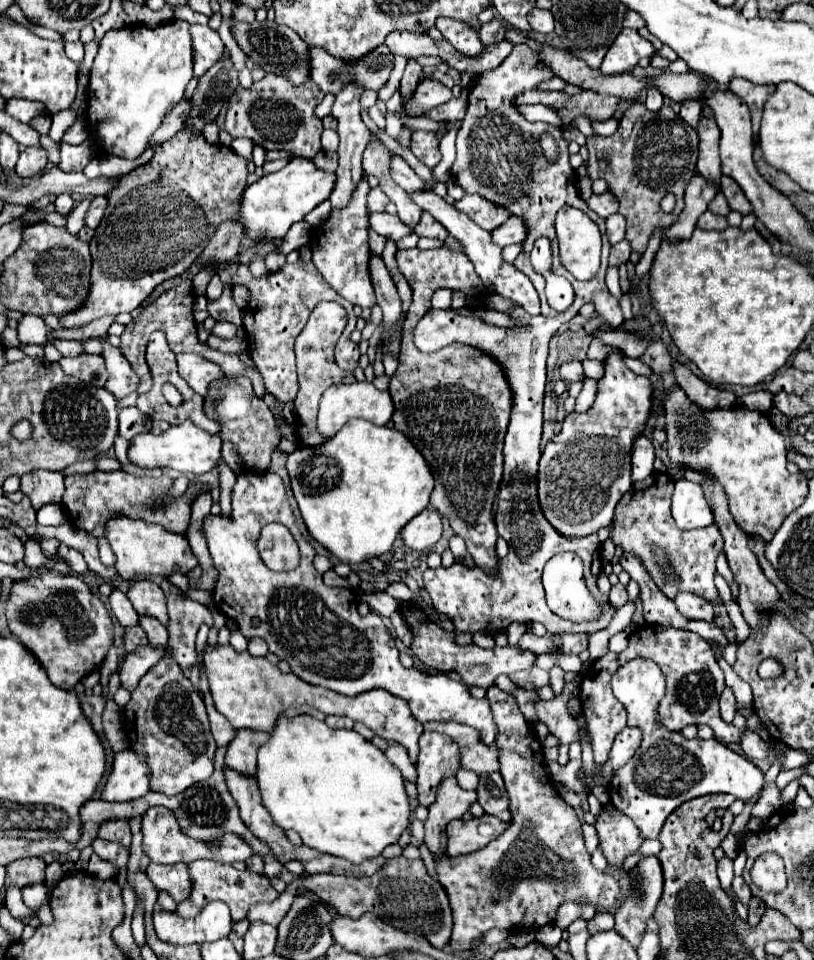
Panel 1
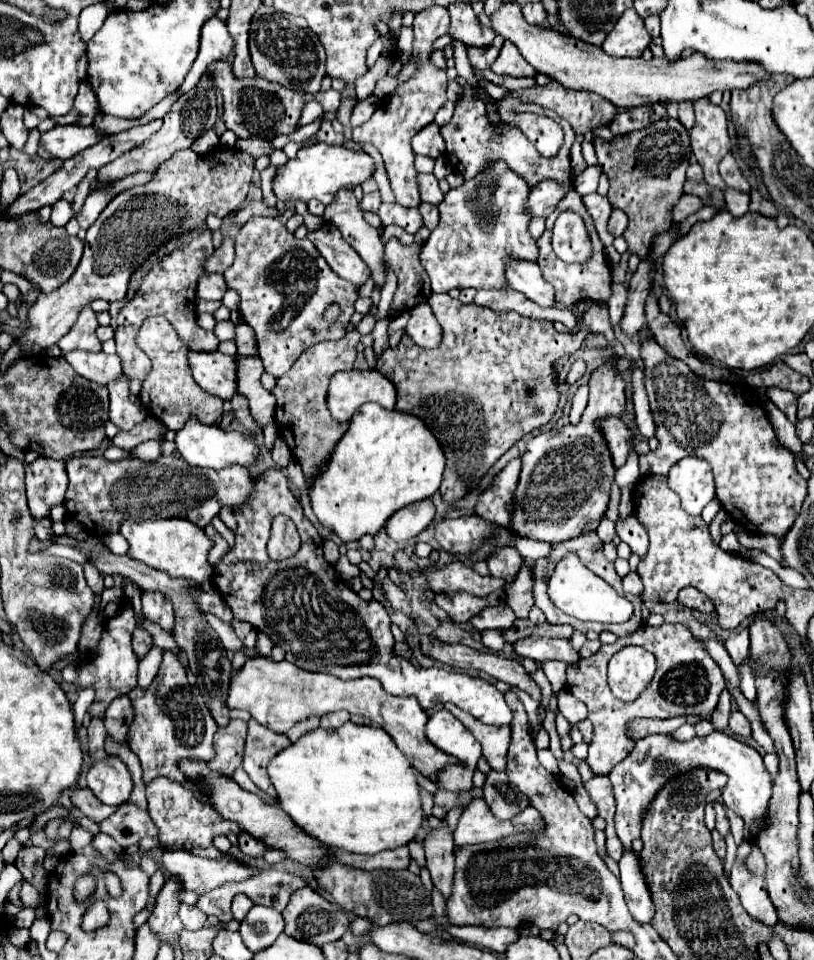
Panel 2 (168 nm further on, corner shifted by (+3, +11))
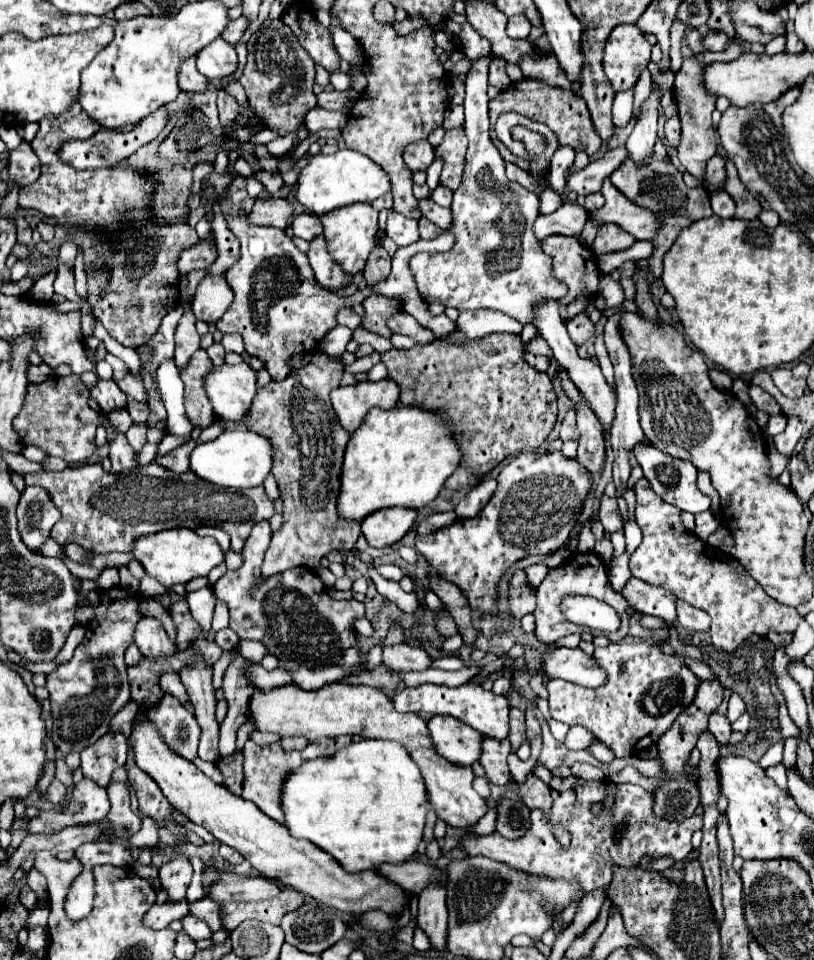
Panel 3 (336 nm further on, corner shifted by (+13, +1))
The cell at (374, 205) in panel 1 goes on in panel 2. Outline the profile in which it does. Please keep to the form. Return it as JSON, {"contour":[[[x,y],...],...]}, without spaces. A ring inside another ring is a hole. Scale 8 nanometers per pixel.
{"contour":[[[374,191],[374,193],[362,197],[360,209],[362,209],[362,211],[372,211],[372,213],[376,213],[376,211],[380,209],[380,203],[382,203],[382,201],[380,201],[380,193]]]}

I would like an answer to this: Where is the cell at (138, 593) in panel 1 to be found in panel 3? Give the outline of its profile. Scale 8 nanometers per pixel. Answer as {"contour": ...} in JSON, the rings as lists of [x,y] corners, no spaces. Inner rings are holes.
{"contour":[[[142,617],[134,631],[134,643],[138,645],[142,655],[148,657],[160,657],[160,655],[172,655],[176,653],[176,647],[168,639],[164,627],[154,617]]]}

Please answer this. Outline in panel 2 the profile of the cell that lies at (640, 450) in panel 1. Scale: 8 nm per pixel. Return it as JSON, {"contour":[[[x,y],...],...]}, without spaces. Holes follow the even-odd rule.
{"contour":[[[600,417],[596,425],[604,435],[606,445],[612,453],[612,463],[616,467],[622,467],[626,463],[628,453],[632,451],[632,439],[634,439],[632,431],[620,417]]]}

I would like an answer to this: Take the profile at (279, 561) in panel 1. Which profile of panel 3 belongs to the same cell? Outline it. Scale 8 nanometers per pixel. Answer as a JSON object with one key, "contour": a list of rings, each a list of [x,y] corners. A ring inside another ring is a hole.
{"contour":[[[322,351],[312,353],[306,367],[292,371],[280,383],[268,383],[258,389],[250,409],[248,429],[266,435],[274,443],[274,467],[278,489],[284,501],[284,523],[272,533],[264,557],[262,575],[276,575],[294,565],[320,569],[320,559],[332,549],[350,551],[360,537],[358,523],[344,523],[336,513],[336,495],[340,487],[340,469],[350,433],[344,431],[332,411],[328,393],[340,385],[344,363]]]}

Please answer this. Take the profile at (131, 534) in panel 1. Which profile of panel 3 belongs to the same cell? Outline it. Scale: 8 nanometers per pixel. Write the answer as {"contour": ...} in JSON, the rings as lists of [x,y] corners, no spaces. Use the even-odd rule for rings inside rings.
{"contour":[[[170,529],[170,531],[158,531],[150,535],[142,535],[134,541],[132,555],[136,561],[142,563],[144,571],[158,579],[166,589],[178,583],[188,583],[194,577],[204,577],[210,573],[212,567],[216,567],[220,561],[224,561],[224,551],[218,547],[216,539],[212,537],[200,537],[192,529]]]}

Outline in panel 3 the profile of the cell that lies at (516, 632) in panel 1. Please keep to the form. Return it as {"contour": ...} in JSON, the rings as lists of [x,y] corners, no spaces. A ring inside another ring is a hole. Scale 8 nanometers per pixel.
{"contour":[[[542,563],[526,567],[526,579],[528,579],[528,585],[530,585],[532,589],[536,589],[536,587],[542,583],[542,579],[546,577],[546,573],[548,573],[548,567],[542,565]]]}

